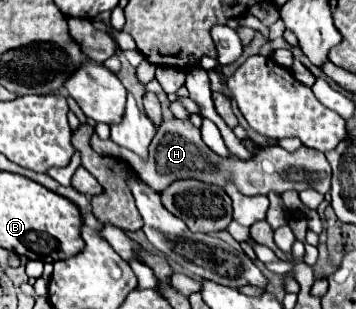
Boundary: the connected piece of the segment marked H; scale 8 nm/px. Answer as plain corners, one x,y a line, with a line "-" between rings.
178,118
164,120
150,144
150,154
148,154
146,162
140,160
130,150
116,146
112,140
100,140
96,134
92,136
90,144
98,154
104,154
104,156
112,154
116,158
126,160
132,168
136,168
140,178
158,192
162,188
168,188
168,184
172,184
176,180
186,180
186,178
204,180
208,184
216,184
220,188
224,188
224,184
228,184
228,180
232,180
232,184
236,184
236,188
240,188
240,192
246,196
256,196
256,194
266,196
268,192
282,194
286,190
300,192
306,188
314,188
314,190
326,194
330,190
330,164
322,152
300,146
296,152
290,154
280,146
264,146
248,160
236,160
234,156
230,156
230,160
224,160
224,156
216,156
202,142
200,128
192,126
190,120
178,120

